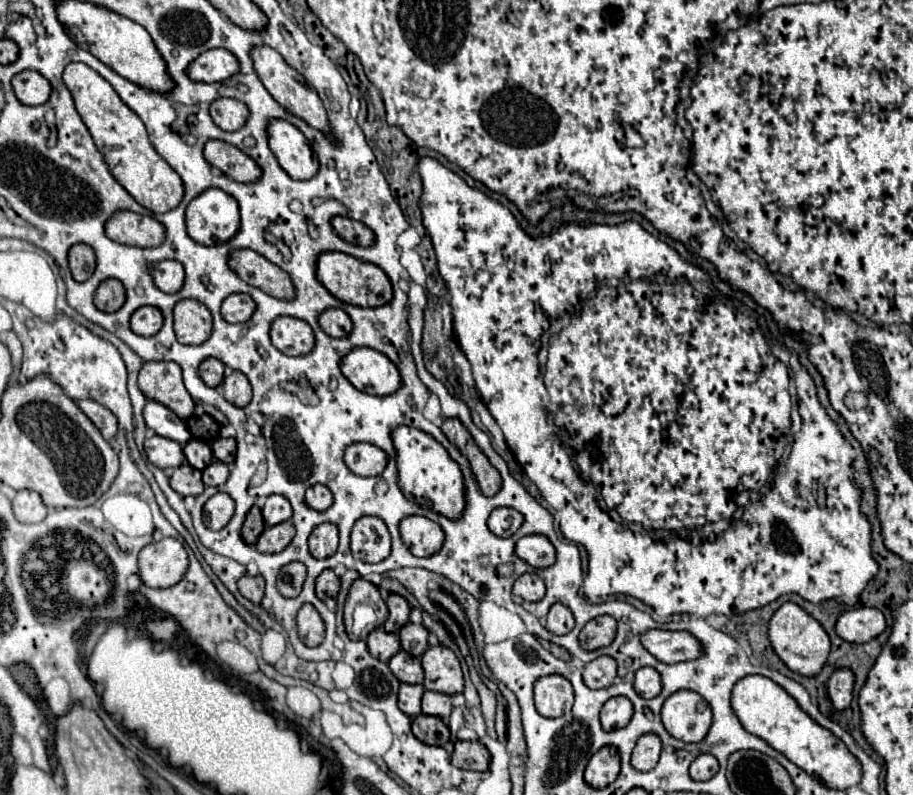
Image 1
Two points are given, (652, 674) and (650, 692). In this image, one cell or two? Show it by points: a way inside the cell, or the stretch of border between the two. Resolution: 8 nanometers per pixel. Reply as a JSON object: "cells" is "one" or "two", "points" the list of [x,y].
{"cells":"one","points":[[652,685]]}

